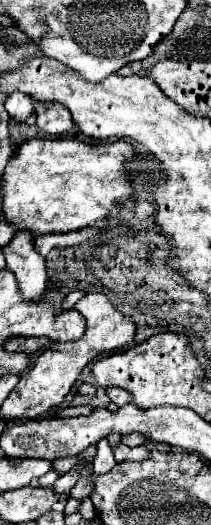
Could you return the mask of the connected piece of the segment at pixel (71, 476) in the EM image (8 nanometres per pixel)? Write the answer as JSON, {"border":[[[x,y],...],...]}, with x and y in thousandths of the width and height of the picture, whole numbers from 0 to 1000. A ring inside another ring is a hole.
{"border":[[[341,890],[341,897],[322,897],[322,905],[294,905],[294,909],[275,909],[275,916],[256,920],[256,935],[275,939],[275,943],[303,943],[303,947],[322,947],[332,943],[332,931],[360,924],[360,893]]]}

